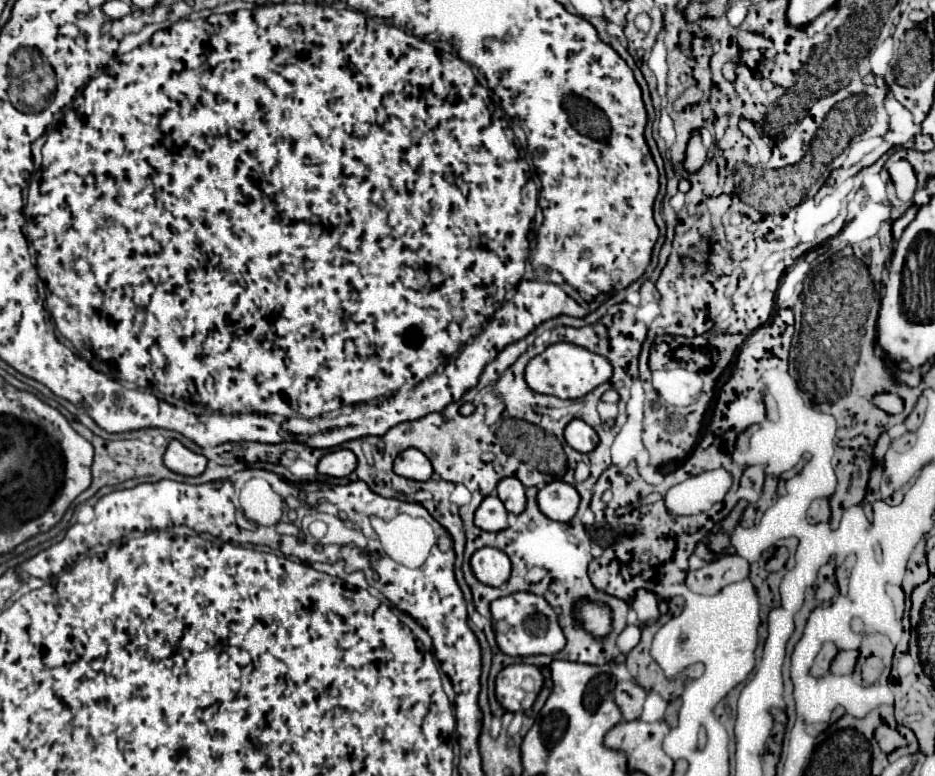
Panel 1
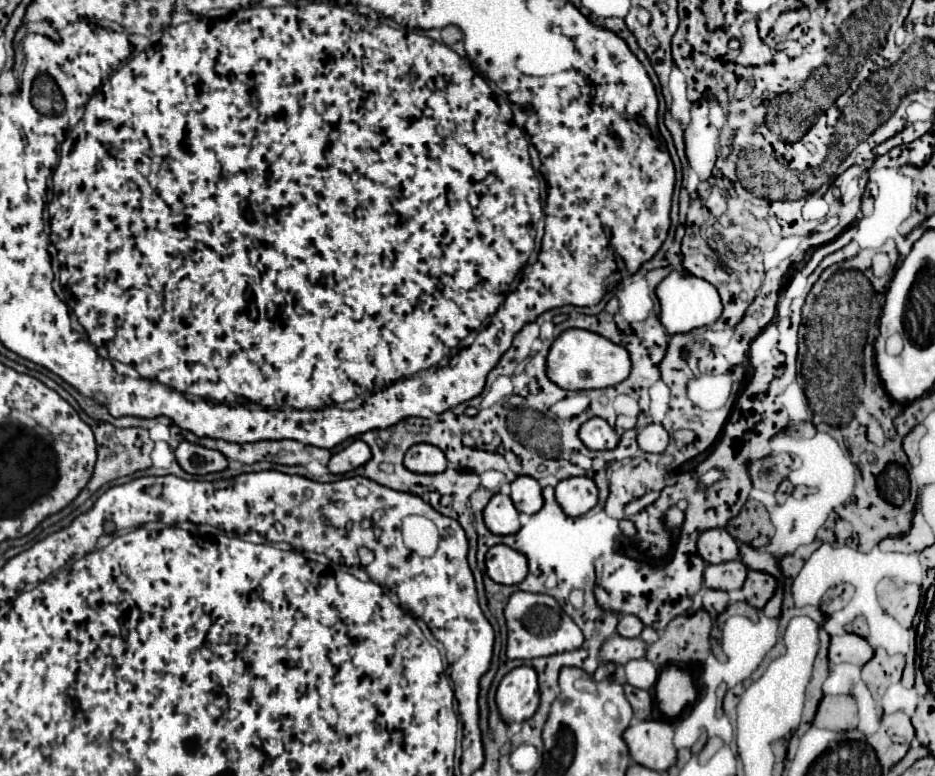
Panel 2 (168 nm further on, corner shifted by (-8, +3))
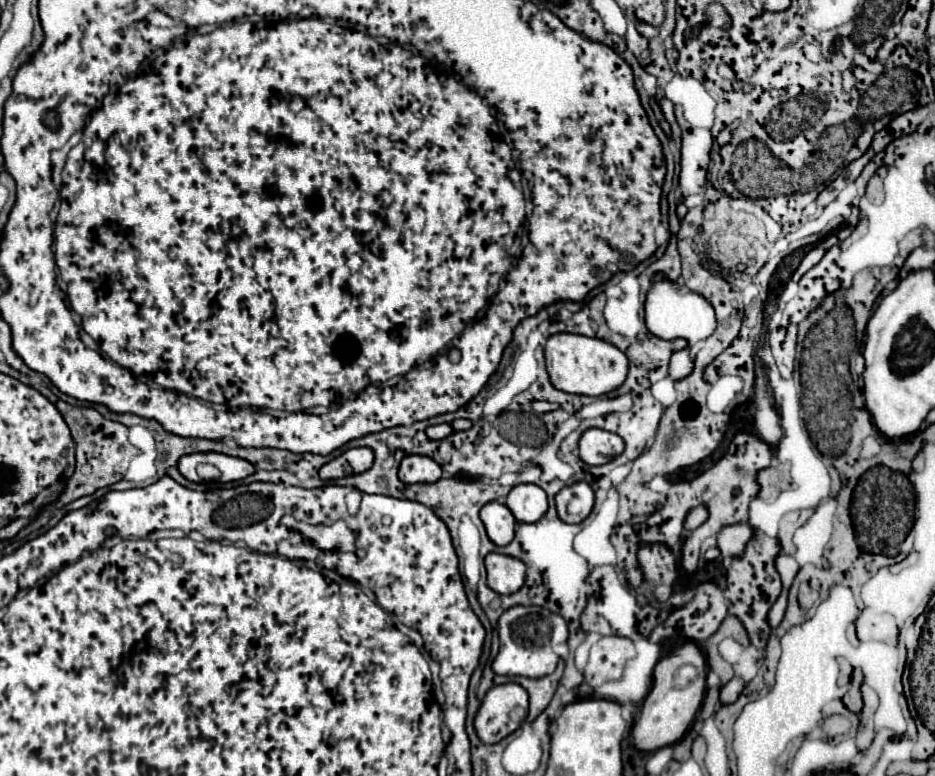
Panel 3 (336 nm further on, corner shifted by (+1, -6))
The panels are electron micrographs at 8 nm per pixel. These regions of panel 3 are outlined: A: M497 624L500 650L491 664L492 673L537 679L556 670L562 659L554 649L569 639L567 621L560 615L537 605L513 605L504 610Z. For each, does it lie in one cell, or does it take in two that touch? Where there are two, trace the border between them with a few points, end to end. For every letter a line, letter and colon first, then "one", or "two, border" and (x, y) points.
A: one

